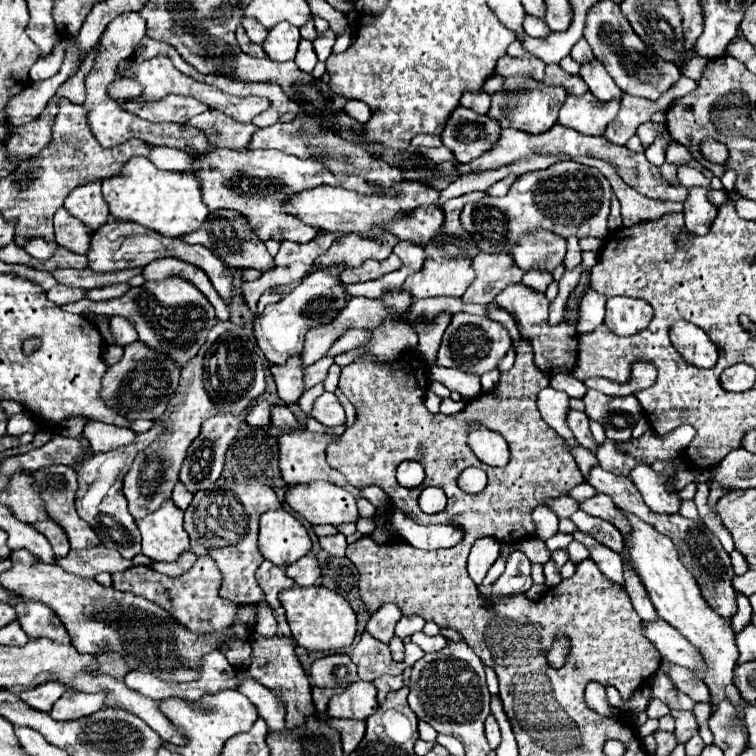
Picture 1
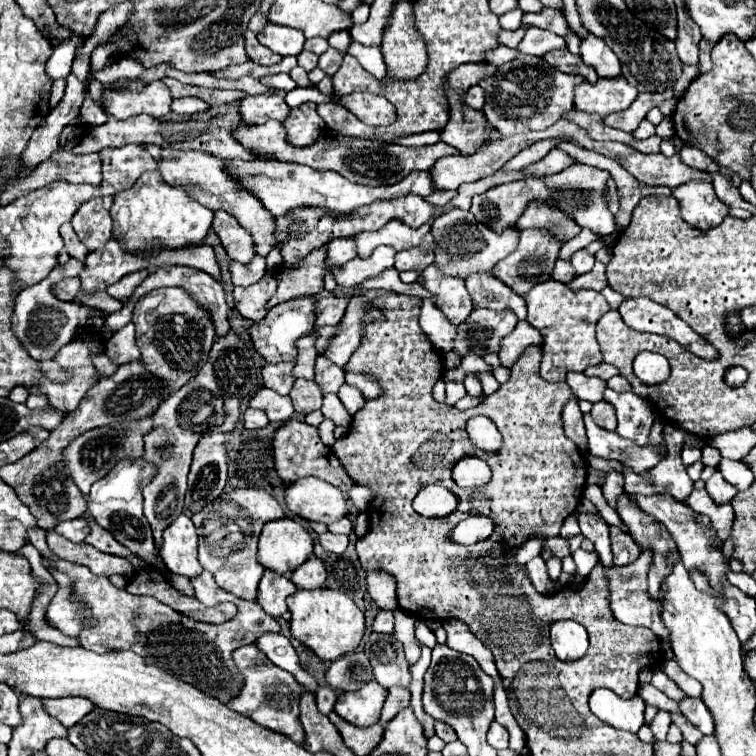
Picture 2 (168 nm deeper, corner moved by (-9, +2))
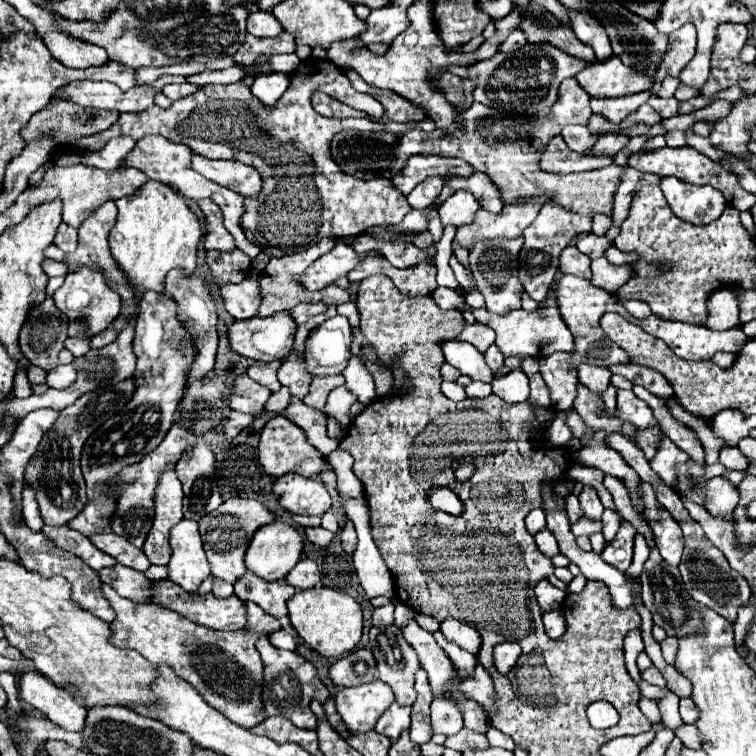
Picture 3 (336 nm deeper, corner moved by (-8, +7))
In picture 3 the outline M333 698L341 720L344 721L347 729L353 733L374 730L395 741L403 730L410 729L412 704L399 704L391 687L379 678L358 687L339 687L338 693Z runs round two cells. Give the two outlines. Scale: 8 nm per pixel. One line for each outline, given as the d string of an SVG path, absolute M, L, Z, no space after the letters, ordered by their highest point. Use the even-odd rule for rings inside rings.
M379 678L358 687L339 687L333 698L341 720L353 733L374 730L381 714L396 701L391 687Z
M394 701L386 711L381 714L380 719L377 720L374 731L378 731L383 735L395 741L399 738L403 730L410 729L410 716L412 713L412 704L399 704Z

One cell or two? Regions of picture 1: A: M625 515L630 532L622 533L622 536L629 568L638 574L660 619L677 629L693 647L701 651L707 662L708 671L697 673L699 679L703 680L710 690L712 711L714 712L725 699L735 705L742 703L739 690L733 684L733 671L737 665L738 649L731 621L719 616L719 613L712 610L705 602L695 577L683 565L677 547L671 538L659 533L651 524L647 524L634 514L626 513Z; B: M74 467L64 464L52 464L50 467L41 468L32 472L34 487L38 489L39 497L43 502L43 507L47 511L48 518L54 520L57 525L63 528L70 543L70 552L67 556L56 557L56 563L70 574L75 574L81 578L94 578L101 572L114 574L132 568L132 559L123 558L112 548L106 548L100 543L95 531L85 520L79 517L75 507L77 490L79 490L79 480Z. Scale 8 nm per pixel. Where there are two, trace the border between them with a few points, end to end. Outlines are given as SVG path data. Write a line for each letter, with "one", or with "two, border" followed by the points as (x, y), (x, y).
A: one
B: two, border (99, 543), (83, 549), (70, 549)

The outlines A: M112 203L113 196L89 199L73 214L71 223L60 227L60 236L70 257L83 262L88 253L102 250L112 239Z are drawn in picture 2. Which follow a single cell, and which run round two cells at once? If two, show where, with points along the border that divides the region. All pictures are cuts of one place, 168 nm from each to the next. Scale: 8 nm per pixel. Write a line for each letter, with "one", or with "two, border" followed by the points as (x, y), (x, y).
A: two, border (71, 223), (72, 229), (89, 252)

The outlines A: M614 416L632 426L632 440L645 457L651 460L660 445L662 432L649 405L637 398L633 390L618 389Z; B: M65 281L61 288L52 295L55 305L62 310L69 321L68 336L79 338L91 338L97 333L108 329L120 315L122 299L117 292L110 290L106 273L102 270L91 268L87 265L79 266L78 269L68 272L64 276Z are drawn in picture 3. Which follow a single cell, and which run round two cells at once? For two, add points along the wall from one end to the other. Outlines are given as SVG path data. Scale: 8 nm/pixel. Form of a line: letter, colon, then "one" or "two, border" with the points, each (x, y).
A: one
B: one

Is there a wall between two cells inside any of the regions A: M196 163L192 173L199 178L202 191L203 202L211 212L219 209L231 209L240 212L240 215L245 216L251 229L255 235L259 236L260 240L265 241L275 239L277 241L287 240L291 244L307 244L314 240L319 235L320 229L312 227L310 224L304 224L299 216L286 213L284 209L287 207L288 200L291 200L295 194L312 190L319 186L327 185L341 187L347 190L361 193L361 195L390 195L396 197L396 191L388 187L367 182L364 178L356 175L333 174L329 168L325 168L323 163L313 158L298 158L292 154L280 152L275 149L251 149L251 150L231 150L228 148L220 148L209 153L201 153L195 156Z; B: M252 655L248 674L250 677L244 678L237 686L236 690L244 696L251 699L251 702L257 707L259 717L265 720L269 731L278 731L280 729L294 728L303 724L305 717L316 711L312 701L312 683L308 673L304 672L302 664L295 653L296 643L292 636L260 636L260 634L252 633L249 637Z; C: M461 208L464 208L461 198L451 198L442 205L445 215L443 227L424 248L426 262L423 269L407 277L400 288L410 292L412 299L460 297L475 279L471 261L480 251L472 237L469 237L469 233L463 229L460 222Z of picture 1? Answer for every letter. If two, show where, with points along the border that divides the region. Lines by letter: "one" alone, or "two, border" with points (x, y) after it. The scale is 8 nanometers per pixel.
A: one
B: two, border (249, 677), (254, 678), (266, 687), (273, 688), (278, 693), (285, 710), (285, 726)
C: one

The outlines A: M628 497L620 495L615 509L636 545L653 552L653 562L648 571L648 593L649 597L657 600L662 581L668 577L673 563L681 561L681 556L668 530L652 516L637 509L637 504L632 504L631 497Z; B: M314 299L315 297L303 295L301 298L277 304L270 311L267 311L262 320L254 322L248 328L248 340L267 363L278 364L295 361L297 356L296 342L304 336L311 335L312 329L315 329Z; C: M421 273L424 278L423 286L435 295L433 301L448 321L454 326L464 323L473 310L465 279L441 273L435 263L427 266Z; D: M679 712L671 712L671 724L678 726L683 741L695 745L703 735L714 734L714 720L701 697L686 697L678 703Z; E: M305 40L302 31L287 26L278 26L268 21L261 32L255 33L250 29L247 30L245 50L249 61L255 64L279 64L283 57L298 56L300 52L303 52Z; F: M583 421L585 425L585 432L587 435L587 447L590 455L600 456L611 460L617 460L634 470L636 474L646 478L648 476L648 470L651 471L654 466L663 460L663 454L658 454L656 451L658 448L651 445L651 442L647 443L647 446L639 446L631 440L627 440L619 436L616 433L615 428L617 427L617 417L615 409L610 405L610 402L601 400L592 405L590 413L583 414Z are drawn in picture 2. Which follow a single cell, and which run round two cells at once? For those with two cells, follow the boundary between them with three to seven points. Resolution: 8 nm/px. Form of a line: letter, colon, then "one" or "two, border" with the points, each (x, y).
A: one
B: one
C: one
D: two, border (678, 712), (687, 718), (702, 735)
E: two, border (255, 33), (256, 38), (261, 43), (283, 56)
F: two, border (590, 413), (597, 425), (614, 431)

